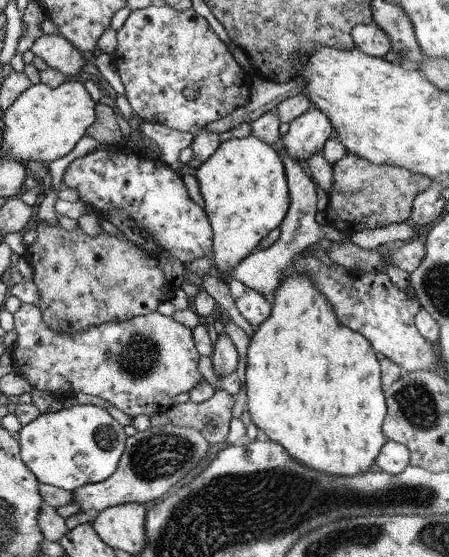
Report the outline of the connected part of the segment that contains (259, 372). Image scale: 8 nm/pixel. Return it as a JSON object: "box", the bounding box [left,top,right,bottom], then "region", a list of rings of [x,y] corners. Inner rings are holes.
{"box":[245,271,387,475],"region":[[[295,271],[283,277],[283,279],[279,281],[279,285],[275,287],[275,291],[271,293],[269,299],[271,304],[269,317],[254,329],[253,335],[249,338],[245,353],[246,412],[248,413],[249,419],[253,422],[253,425],[258,429],[259,436],[279,443],[279,445],[287,451],[287,455],[289,455],[293,461],[297,461],[299,465],[305,465],[305,467],[309,467],[309,469],[313,469],[313,471],[321,471],[321,473],[325,473],[325,475],[359,475],[359,473],[365,473],[365,471],[373,465],[373,461],[375,462],[375,457],[377,457],[379,449],[381,449],[387,441],[383,435],[383,431],[381,431],[386,412],[386,403],[380,383],[379,361],[375,358],[375,352],[371,345],[369,345],[367,339],[337,321],[337,317],[335,317],[331,305],[329,305],[327,299],[323,297],[324,293],[324,290],[315,289],[315,287],[311,285],[311,281],[309,281],[307,275],[299,275],[299,273]]]}

